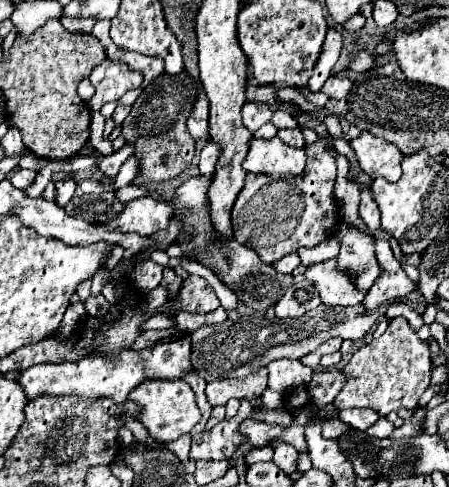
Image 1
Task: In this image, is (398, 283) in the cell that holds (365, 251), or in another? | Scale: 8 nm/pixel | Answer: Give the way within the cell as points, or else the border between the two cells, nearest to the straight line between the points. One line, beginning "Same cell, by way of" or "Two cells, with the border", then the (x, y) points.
Two cells, with the border (366, 292), (375, 284), (375, 280), (382, 276), (382, 268), (375, 252), (376, 241)

